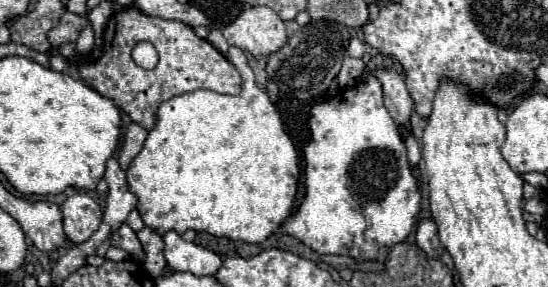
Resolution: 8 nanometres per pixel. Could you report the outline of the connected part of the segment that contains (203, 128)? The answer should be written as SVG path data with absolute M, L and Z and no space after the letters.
M230 46L227 59L242 77L241 93L229 97L213 91L191 91L161 103L155 127L147 133L141 153L127 169L127 187L137 197L137 211L141 213L145 227L157 235L167 231L183 235L187 229L193 229L215 237L261 243L289 217L293 209L299 179L299 157L295 145L285 133L281 115L269 101L267 93L255 85L245 53Z

